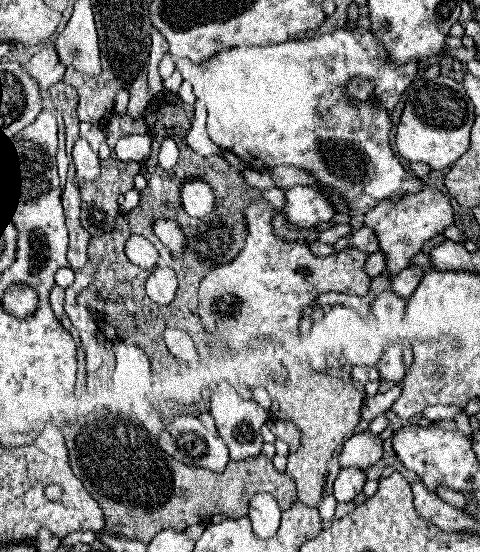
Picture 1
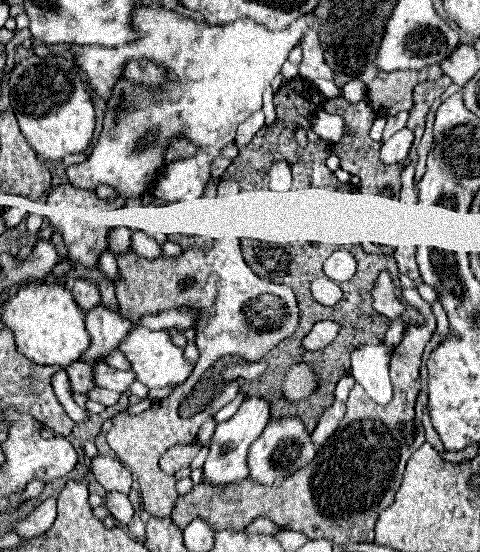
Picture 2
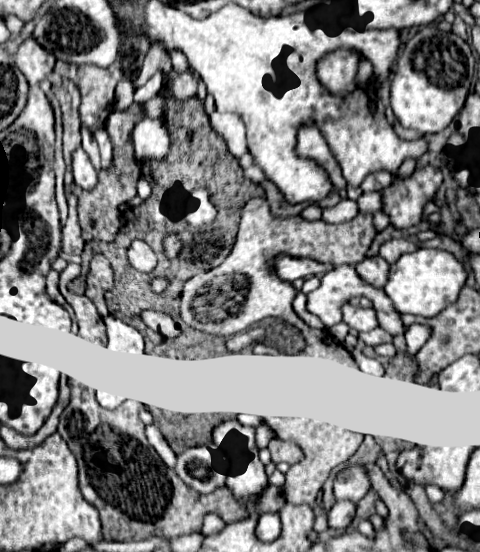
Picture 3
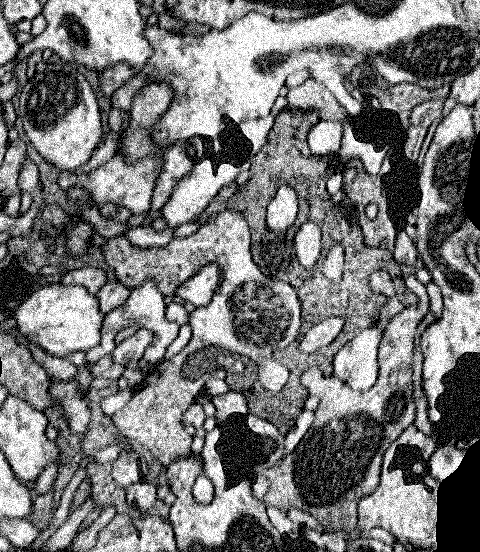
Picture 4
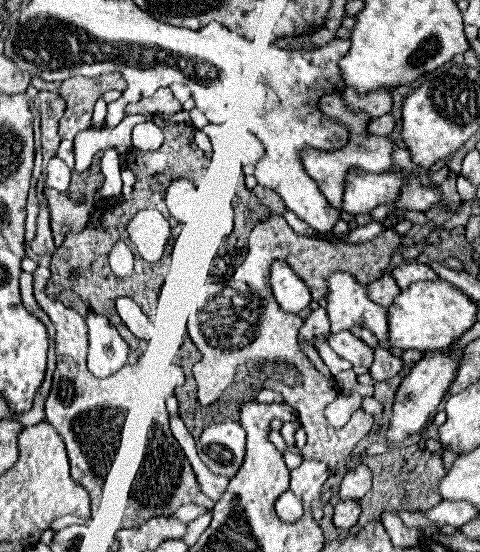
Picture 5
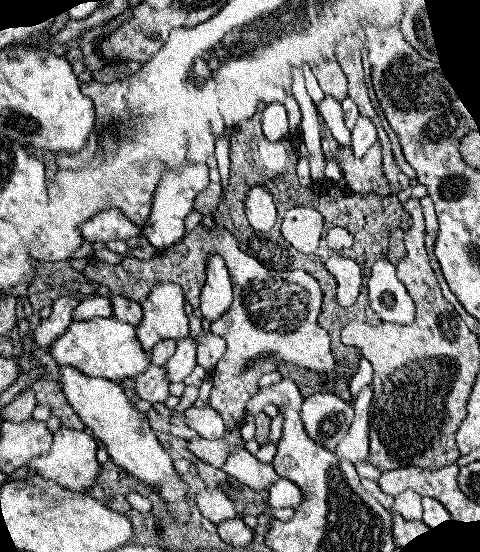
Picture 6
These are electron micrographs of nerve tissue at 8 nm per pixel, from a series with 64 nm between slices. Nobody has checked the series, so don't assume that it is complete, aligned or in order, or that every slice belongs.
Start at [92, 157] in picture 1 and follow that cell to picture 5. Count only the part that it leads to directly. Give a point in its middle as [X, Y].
[58, 177]

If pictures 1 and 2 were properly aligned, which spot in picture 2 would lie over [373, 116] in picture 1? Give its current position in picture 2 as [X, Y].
[121, 97]

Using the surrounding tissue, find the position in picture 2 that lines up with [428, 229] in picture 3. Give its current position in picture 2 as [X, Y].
[54, 260]

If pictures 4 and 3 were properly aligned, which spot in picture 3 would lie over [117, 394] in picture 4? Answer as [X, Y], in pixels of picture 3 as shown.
[367, 358]

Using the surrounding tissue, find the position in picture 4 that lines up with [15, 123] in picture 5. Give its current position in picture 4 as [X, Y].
[450, 135]

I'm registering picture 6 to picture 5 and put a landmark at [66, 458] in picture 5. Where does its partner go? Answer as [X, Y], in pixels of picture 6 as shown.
[467, 398]

